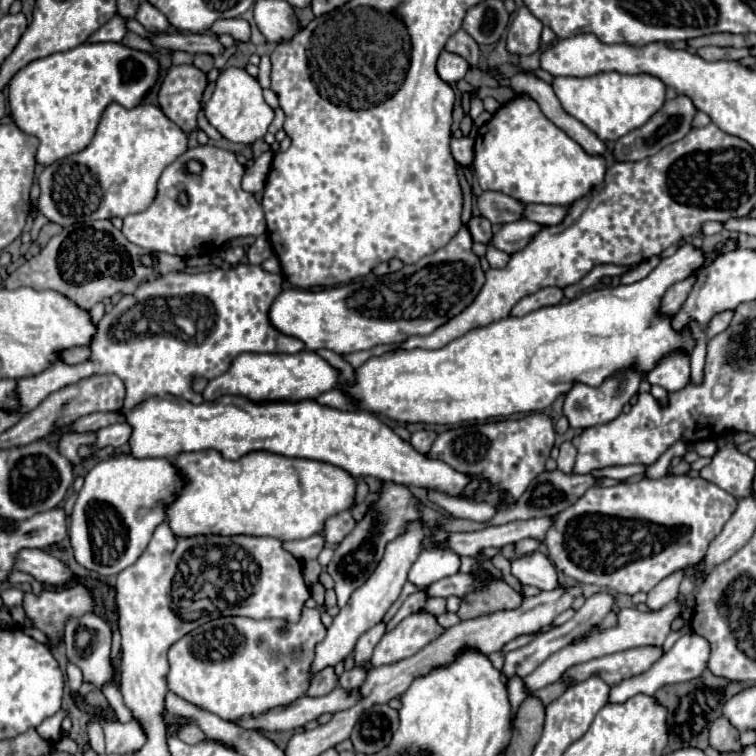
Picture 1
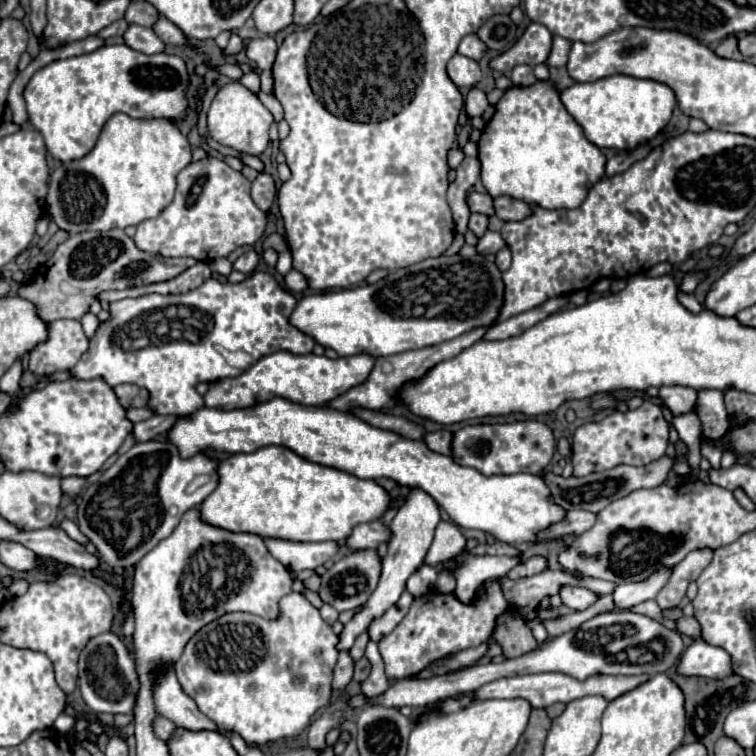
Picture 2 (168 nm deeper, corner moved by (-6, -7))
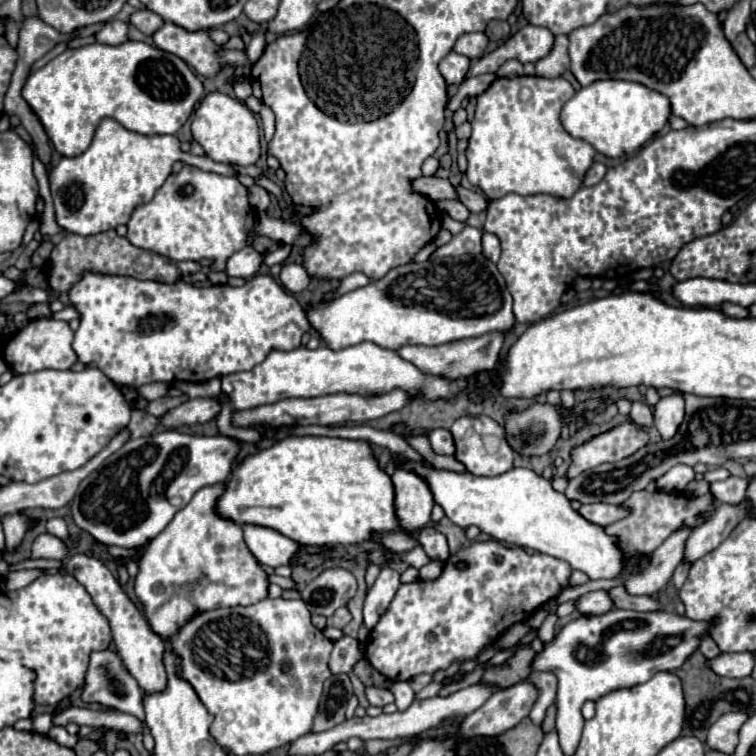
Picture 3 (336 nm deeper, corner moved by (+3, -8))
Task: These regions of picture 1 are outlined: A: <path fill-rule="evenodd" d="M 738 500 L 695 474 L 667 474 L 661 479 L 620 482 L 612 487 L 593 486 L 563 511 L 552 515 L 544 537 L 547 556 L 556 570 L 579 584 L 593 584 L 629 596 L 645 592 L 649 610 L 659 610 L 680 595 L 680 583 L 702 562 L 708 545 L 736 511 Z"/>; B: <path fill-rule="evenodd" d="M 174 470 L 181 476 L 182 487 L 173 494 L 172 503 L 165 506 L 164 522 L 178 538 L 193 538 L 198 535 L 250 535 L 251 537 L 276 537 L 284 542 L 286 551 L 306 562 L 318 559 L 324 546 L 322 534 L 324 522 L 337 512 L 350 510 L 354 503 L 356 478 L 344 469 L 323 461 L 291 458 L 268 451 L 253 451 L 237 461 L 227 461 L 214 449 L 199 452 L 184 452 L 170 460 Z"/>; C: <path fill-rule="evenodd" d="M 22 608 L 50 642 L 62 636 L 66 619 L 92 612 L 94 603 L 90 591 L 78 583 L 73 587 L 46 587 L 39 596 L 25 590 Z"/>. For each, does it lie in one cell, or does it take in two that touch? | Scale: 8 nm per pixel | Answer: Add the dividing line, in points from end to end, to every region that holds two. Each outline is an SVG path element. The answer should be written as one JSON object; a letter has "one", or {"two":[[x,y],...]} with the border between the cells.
{"A":{"two":[[687,571],[677,570],[674,573],[668,574],[648,594]]},"B":{"two":[[321,534],[311,534],[305,538],[296,538],[284,542]]},"C":"one"}

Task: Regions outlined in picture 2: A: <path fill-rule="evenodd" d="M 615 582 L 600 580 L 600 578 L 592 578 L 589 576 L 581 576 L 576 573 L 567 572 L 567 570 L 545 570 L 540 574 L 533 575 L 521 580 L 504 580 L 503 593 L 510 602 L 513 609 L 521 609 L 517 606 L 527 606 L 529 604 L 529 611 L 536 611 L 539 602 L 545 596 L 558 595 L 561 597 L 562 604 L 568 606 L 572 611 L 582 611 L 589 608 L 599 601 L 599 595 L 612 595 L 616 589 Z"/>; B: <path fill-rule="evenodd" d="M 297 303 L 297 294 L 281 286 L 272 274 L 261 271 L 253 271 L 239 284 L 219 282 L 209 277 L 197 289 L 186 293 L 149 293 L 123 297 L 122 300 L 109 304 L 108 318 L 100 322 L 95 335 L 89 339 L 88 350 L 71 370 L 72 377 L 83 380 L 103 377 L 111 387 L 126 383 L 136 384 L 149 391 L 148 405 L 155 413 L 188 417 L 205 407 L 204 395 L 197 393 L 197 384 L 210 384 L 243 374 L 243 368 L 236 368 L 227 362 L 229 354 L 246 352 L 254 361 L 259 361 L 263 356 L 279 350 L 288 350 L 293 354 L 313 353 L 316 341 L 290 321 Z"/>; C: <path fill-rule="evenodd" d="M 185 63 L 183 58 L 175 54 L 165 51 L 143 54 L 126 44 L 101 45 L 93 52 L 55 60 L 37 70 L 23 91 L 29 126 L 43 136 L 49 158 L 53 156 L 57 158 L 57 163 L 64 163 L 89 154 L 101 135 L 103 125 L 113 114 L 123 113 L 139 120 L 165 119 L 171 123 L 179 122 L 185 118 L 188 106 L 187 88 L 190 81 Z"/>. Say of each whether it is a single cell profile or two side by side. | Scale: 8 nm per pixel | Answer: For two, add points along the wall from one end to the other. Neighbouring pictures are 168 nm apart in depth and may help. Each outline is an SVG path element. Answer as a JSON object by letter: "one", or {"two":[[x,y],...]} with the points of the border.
{"A":{"two":[[559,594],[566,585],[579,585],[594,591],[598,595]]},"B":"one","C":"one"}

